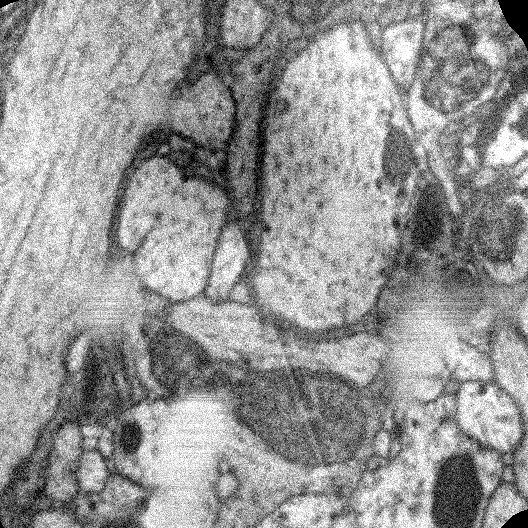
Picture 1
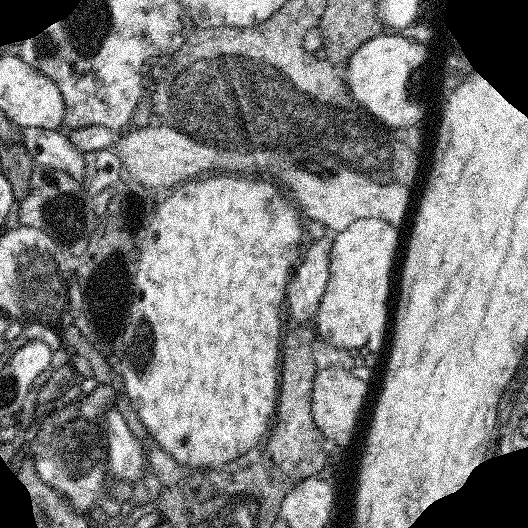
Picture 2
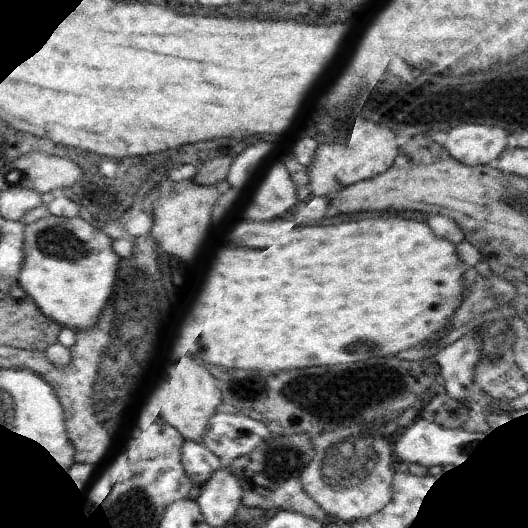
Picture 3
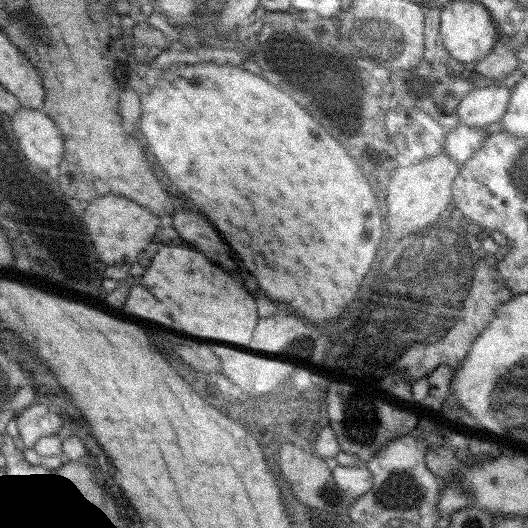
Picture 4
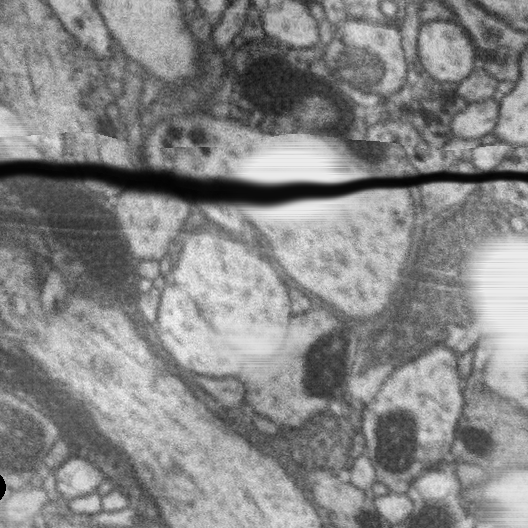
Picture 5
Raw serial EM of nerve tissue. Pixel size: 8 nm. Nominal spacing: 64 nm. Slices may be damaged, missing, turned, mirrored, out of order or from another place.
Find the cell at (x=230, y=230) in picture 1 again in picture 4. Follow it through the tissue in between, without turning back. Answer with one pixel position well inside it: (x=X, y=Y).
(x=193, y=228)

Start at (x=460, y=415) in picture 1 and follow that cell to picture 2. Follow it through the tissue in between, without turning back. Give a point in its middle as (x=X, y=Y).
(x=24, y=95)

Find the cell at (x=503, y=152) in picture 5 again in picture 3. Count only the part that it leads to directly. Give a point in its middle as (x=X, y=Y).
(x=200, y=463)

